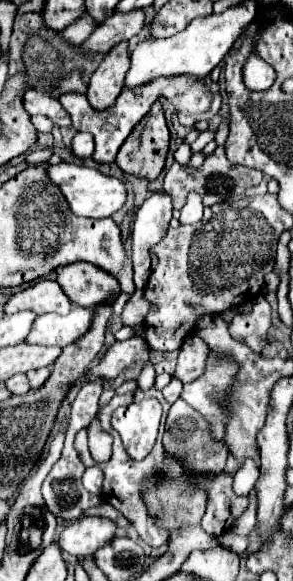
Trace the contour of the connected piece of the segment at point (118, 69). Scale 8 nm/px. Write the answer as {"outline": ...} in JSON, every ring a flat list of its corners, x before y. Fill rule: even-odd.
{"outline":[[123,41,105,55,101,65,89,79,87,99,95,109,107,109,115,103,123,89,127,69,129,69,129,41]]}

